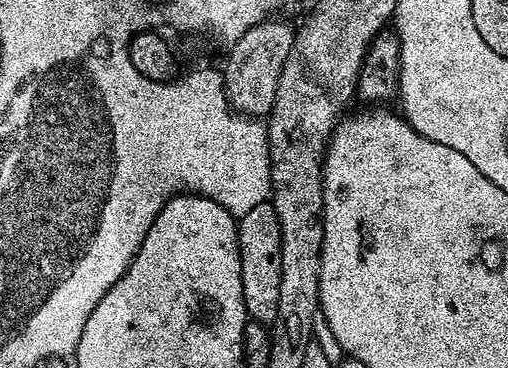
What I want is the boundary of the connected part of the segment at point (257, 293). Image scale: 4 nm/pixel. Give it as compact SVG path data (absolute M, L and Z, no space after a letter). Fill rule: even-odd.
M273 204L252 207L248 215L237 218L240 247L240 279L244 291L246 312L255 321L272 323L280 303L280 219L276 219Z

